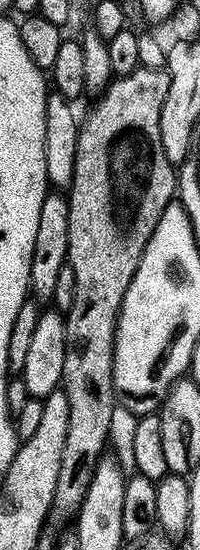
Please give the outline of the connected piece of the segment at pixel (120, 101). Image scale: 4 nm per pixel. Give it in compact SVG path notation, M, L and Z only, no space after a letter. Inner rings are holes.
M138 67L131 74L124 77L116 76L111 84L98 94L95 106L87 113L87 118L82 118L79 127L79 138L77 139L77 159L73 167L73 183L67 197L69 207L69 251L67 252L67 263L73 267L73 303L65 311L67 322L67 334L65 335L65 371L63 372L63 383L61 391L69 399L69 419L65 431L65 447L61 450L61 471L57 471L57 487L53 495L50 516L67 517L78 514L85 491L89 491L89 483L93 483L93 471L97 471L97 463L105 455L109 447L110 424L112 414L117 404L117 390L113 379L113 355L115 354L115 328L119 322L119 308L125 299L125 291L129 291L129 283L133 283L133 275L141 263L141 255L145 255L145 247L165 211L167 202L172 200L177 193L177 169L165 159L165 147L161 147L161 107L165 107L165 95L169 95L169 75L166 68L145 69Z

